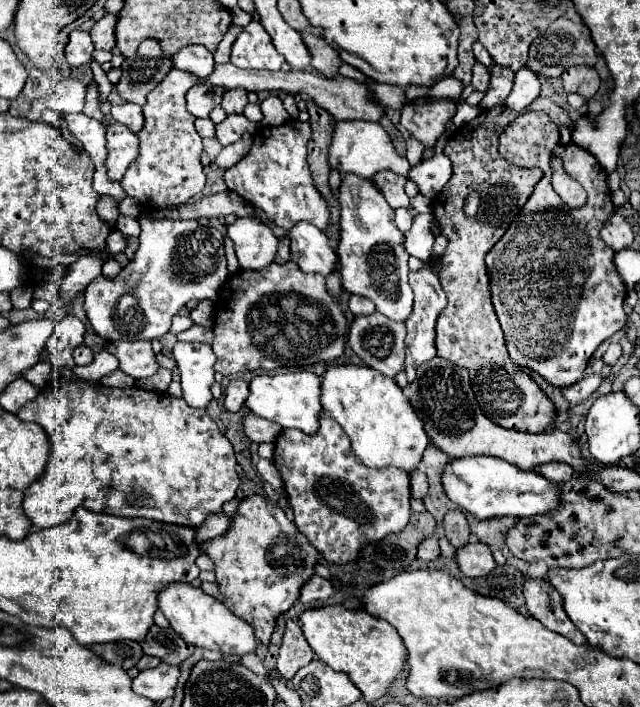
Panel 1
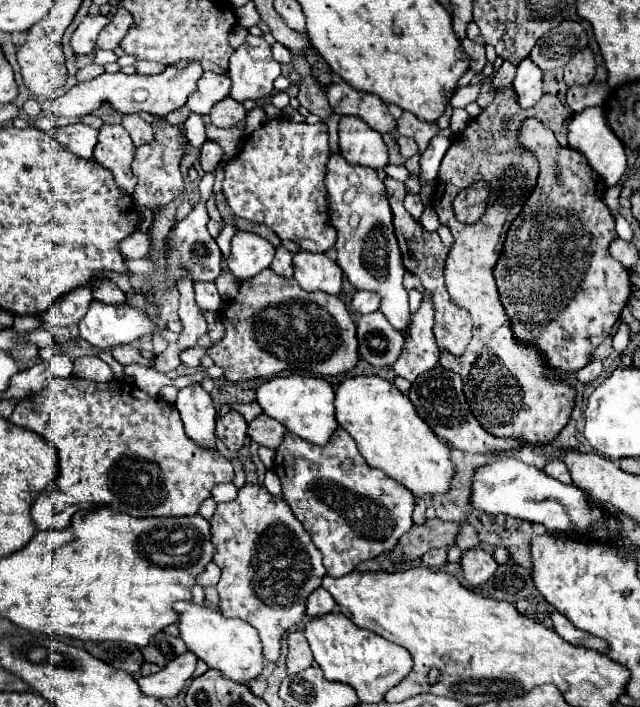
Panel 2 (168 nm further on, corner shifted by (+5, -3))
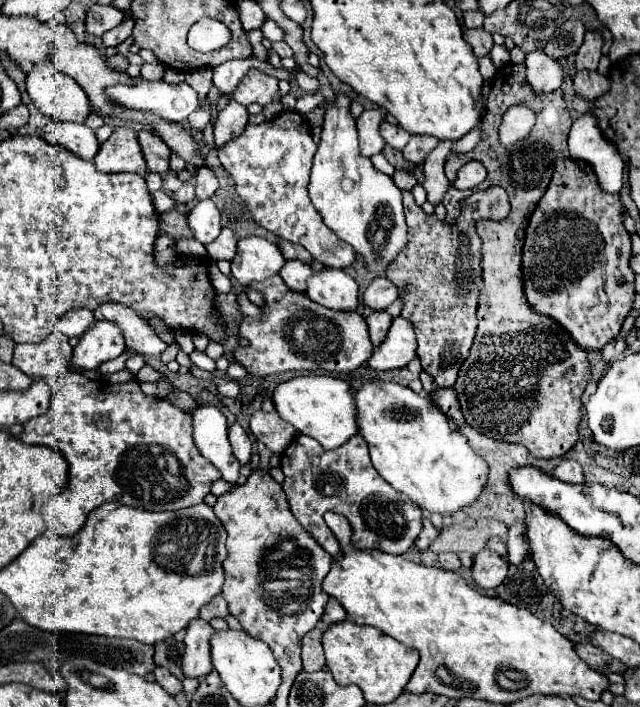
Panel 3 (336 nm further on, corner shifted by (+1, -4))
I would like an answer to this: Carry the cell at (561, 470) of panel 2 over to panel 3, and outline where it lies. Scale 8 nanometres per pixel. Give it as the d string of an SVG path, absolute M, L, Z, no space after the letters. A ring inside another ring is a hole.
M562 460L556 470L554 476L562 482L568 484L584 484L584 474L582 474L582 466L576 460Z

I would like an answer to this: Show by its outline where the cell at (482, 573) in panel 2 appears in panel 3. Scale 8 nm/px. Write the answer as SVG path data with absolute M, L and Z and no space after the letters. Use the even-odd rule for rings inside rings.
M482 550L474 558L472 576L480 588L496 588L504 582L510 562L492 550Z

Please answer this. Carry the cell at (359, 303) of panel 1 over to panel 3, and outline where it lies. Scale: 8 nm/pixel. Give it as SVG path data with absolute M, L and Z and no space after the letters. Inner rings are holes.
M378 276L364 292L364 304L372 310L384 310L388 308L398 296L398 288L388 280L388 276Z

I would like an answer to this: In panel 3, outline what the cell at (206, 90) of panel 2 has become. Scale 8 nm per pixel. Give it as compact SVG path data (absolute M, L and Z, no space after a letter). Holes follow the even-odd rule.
M250 56L250 58L242 58L242 60L230 60L230 62L224 62L216 68L212 68L214 70L214 84L222 90L222 94L232 94L234 88L238 86L238 82L242 80L242 76L252 68L262 70L264 74L274 76L278 80L290 80L290 76L292 76L284 68L276 68L266 60Z

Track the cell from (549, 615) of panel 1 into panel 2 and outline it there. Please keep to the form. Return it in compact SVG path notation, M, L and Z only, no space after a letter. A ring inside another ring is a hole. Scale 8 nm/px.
M556 611L548 613L548 617L550 617L550 621L552 621L552 629L554 629L562 639L566 639L568 643L578 645L578 647L586 647L586 649L594 649L594 651L600 651L600 653L606 653L606 643L604 643L602 639L598 639L598 637L586 633L586 631L576 629L566 617L558 615Z

